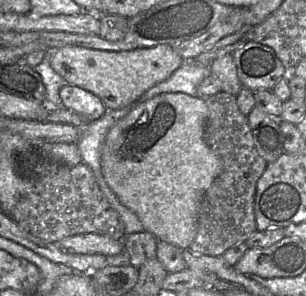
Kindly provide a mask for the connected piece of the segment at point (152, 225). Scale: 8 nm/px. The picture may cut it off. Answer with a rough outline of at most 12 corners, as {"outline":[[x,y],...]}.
{"outline":[[159,94],[101,171],[144,230],[189,249],[221,173],[205,99]]}

